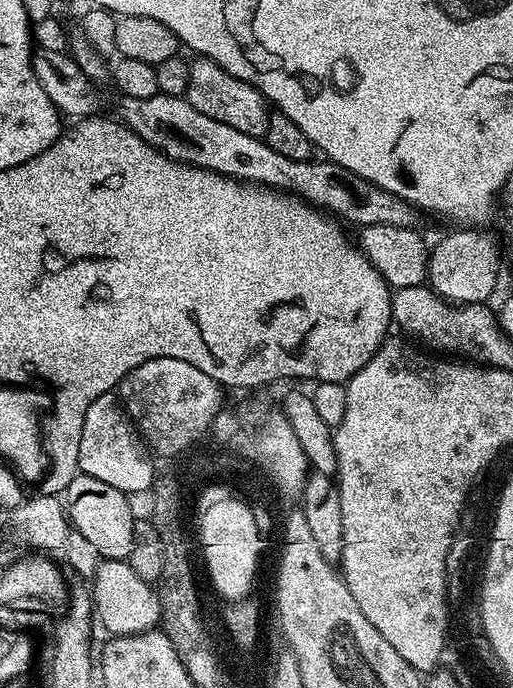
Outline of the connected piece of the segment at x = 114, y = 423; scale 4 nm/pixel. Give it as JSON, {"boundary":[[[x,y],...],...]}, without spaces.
{"boundary":[[[109,394],[90,402],[86,410],[86,422],[82,422],[82,442],[78,446],[78,469],[83,475],[98,478],[98,482],[106,482],[106,486],[114,486],[114,490],[122,490],[126,494],[144,492],[147,488],[149,491],[158,476],[155,466],[152,465],[152,459],[153,453],[136,431],[136,425],[115,395]]]}

